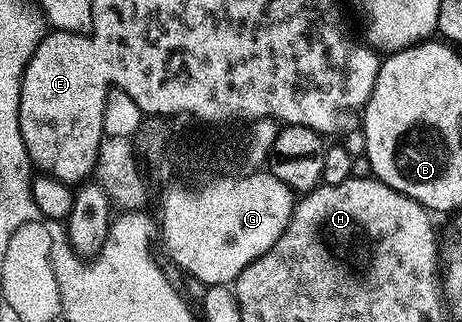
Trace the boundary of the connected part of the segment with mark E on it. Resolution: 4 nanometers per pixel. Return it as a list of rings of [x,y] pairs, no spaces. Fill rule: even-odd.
[[[55,29],[43,34],[36,53],[30,58],[22,74],[19,113],[21,146],[26,146],[26,151],[30,154],[29,162],[39,172],[71,185],[81,184],[95,174],[97,150],[104,138],[102,126],[106,93],[111,87],[104,57],[96,53],[89,34]]]

